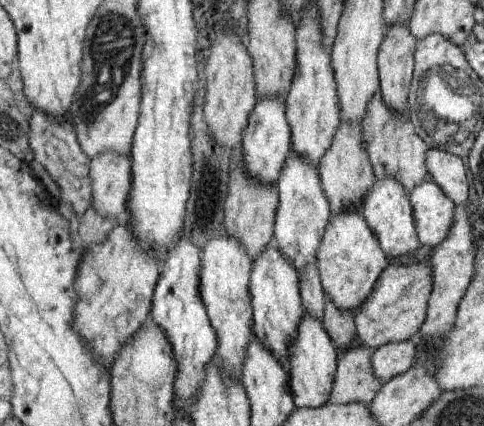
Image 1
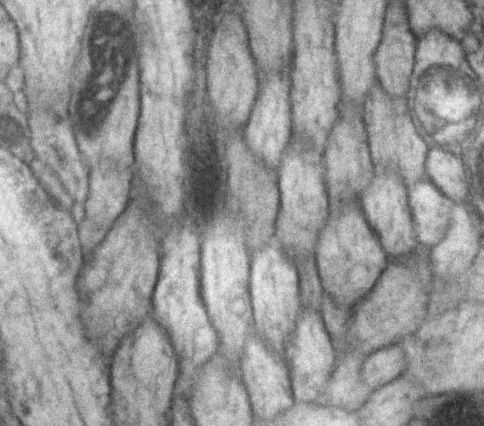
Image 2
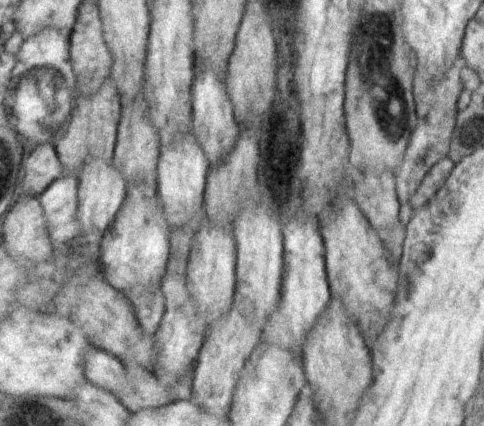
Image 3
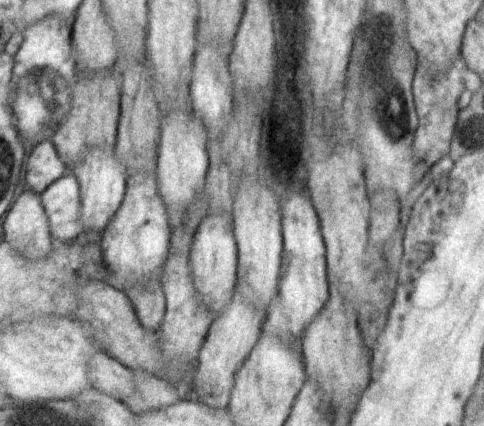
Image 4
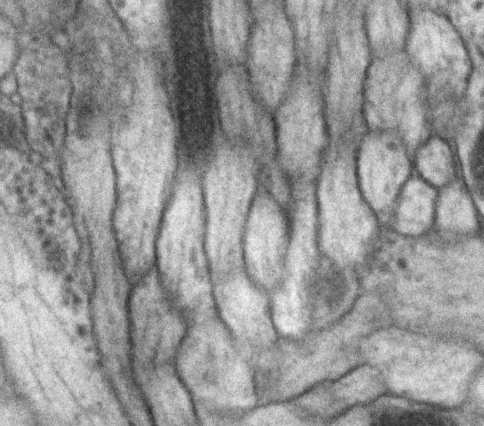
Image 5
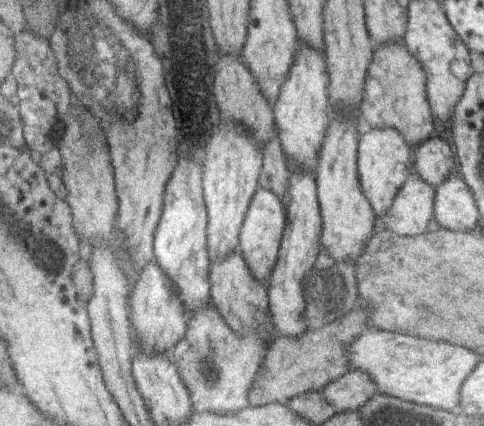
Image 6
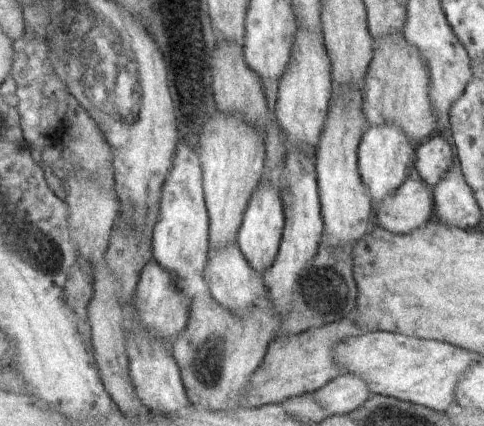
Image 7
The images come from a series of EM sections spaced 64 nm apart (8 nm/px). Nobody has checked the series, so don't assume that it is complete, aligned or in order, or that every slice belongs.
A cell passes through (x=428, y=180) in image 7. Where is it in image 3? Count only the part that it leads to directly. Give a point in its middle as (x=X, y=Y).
(x=41, y=166)

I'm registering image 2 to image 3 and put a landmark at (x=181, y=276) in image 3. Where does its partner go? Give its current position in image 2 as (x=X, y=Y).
(x=302, y=276)

